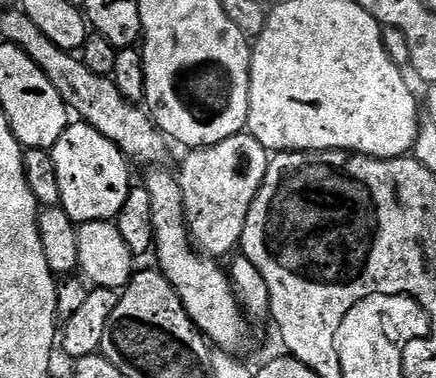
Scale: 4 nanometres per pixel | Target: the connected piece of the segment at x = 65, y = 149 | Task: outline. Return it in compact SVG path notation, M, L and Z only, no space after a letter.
M85 123L77 124L67 124L64 135L60 135L52 150L56 179L59 180L60 208L77 226L97 221L114 221L132 188L131 162L119 151L116 143L104 139L100 131Z

